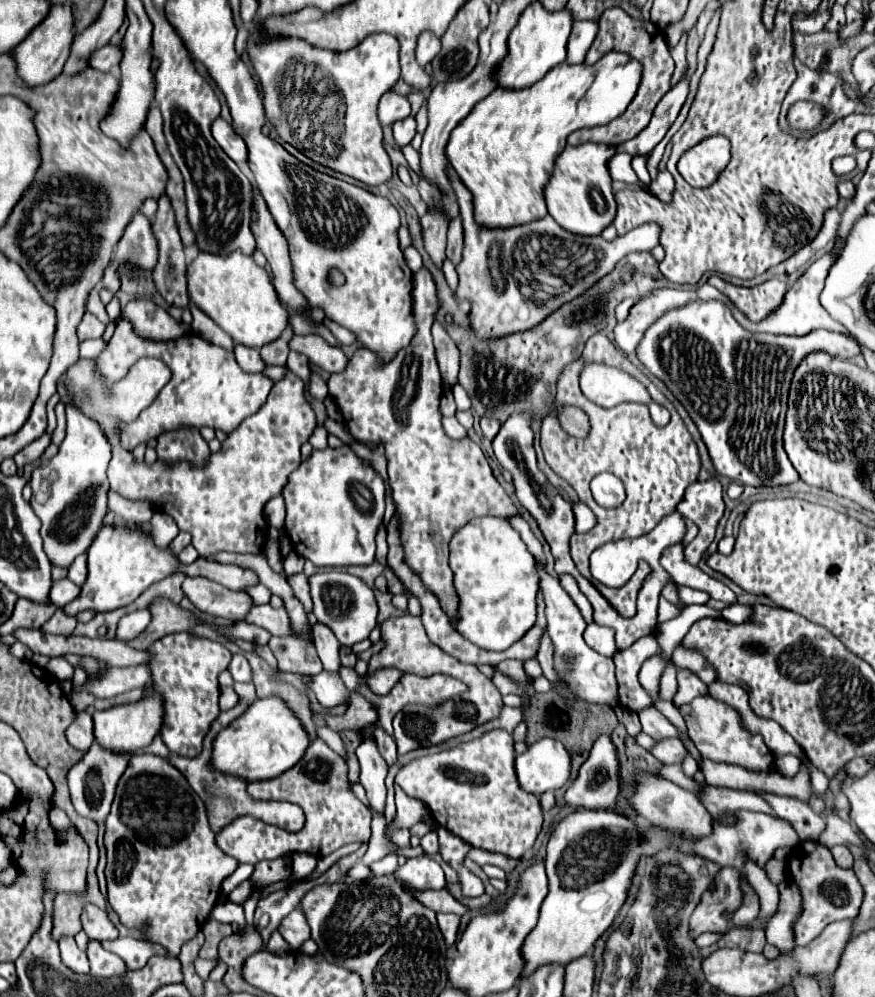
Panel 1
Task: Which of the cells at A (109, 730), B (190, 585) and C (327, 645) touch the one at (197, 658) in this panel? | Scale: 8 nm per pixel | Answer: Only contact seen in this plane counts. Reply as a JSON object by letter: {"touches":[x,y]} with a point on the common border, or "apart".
{"A":{"touches":[162,708]},"B":"apart","C":"apart"}

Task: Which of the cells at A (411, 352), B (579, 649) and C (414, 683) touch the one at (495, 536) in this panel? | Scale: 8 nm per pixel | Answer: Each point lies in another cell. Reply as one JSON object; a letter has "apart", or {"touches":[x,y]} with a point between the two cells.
{"A":{"touches":[448,557]},"B":{"touches":[537,577]},"C":"apart"}

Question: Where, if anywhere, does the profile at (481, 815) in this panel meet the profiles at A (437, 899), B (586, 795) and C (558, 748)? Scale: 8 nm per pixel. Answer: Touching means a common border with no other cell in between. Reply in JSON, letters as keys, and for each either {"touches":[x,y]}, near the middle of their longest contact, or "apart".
{"A":"apart","B":"apart","C":{"touches":[519,783]}}

